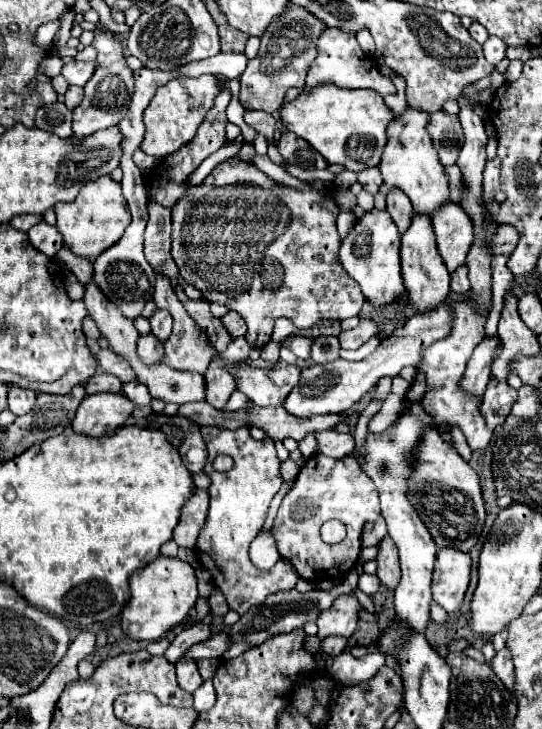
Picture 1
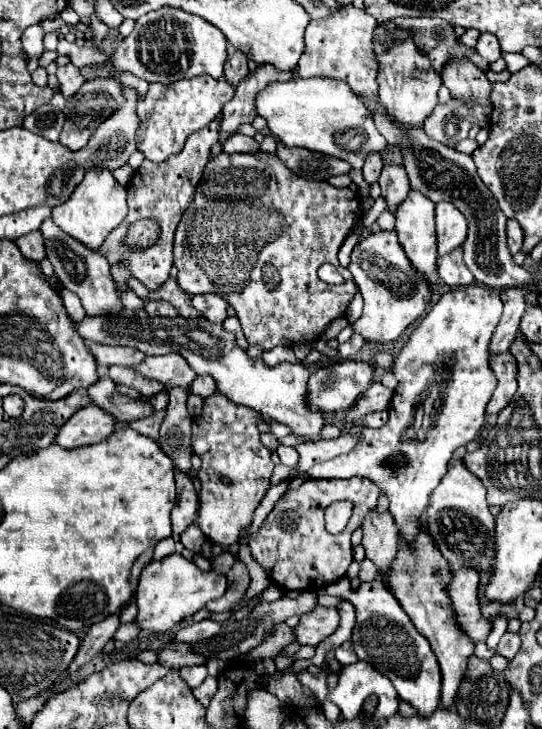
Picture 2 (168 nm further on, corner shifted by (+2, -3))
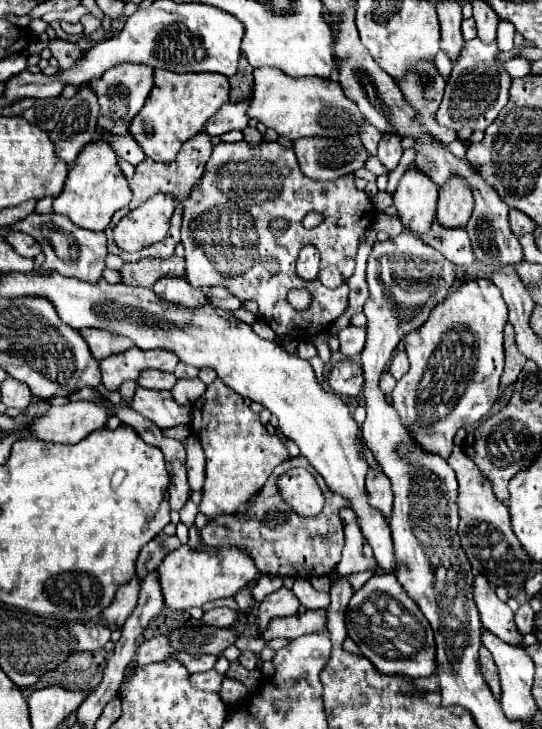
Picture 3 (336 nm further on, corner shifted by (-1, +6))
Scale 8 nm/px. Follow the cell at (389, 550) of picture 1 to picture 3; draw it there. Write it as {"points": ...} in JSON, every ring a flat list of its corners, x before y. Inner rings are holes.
{"points":[[370,469,366,475,366,491,368,491,368,503,372,505,372,509,380,511,384,519,390,519,394,495,392,495,388,477,382,471]]}

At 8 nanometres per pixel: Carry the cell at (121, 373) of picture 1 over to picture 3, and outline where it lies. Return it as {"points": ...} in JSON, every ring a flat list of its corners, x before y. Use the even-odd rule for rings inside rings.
{"points":[[148,369,140,373,138,385,146,389,172,389,176,383,176,377,172,373,162,373,156,369]]}

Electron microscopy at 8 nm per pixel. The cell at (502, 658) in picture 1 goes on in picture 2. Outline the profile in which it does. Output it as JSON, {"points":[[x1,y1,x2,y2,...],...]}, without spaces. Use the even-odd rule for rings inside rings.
{"points":[[505,632,499,646,497,646,499,654,505,656,507,660,511,660,519,652,519,648,521,648,521,636,517,632]]}

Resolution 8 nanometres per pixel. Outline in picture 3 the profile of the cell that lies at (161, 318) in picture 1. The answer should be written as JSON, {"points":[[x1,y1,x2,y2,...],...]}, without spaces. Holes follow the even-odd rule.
{"points":[[180,277,158,279,158,283,154,285,154,293,164,301,178,303,182,307,202,307,206,303,204,291,190,287,188,281]]}

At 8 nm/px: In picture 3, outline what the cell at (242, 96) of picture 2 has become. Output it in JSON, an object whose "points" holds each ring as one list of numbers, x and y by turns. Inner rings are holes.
{"points":[[250,97,248,99,240,99,240,103,224,103,220,107,220,111,216,111,216,115,212,115,212,119,208,119,206,123,206,133,210,137,228,133,232,129,244,129,248,125,248,107,250,107]]}

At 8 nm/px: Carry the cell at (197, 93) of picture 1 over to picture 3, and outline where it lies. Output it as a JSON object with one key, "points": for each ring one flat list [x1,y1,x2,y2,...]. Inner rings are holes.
{"points":[[166,69,154,71,154,87,142,111,130,123,130,135,138,141,142,151,160,163,176,159,182,143,204,129,204,123,228,101,230,83,224,75,212,73,170,73]]}

